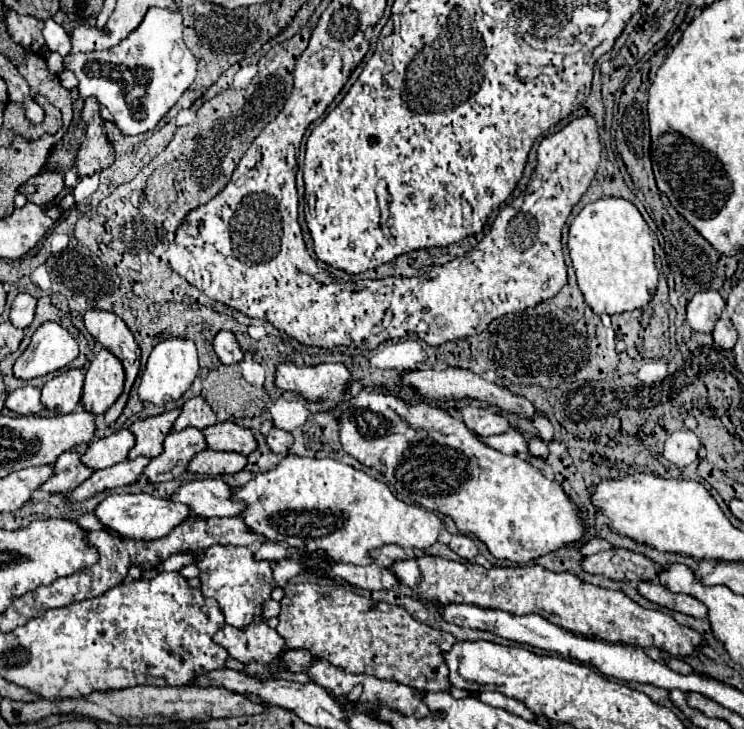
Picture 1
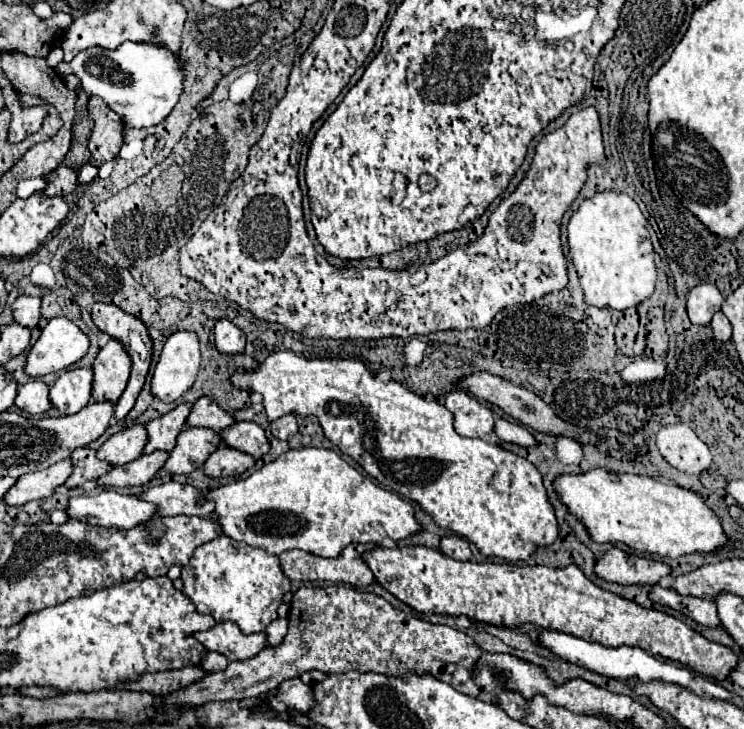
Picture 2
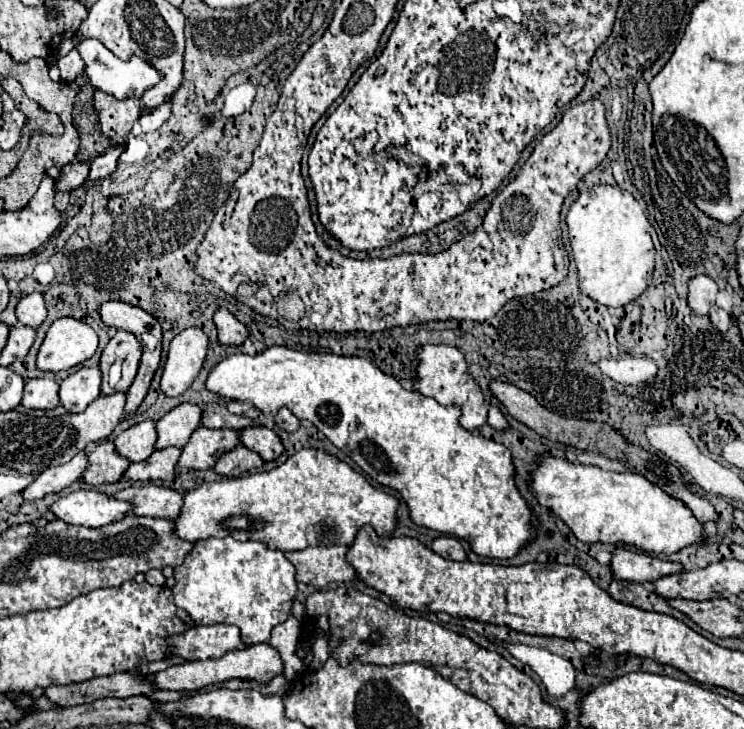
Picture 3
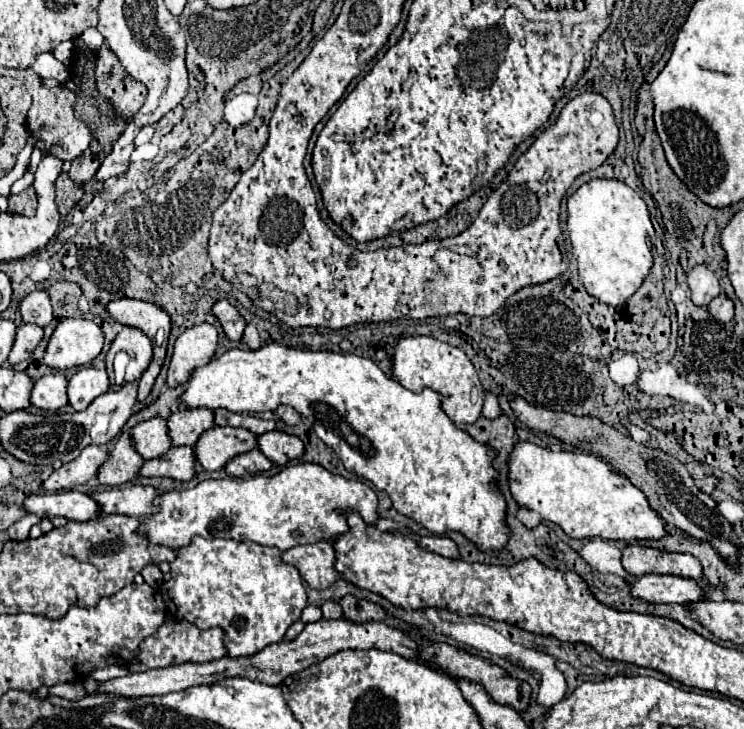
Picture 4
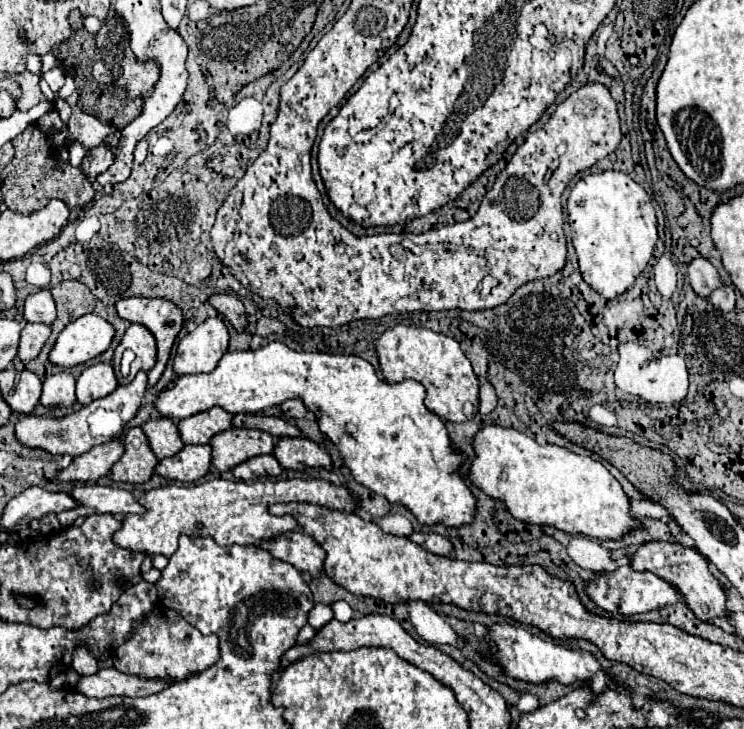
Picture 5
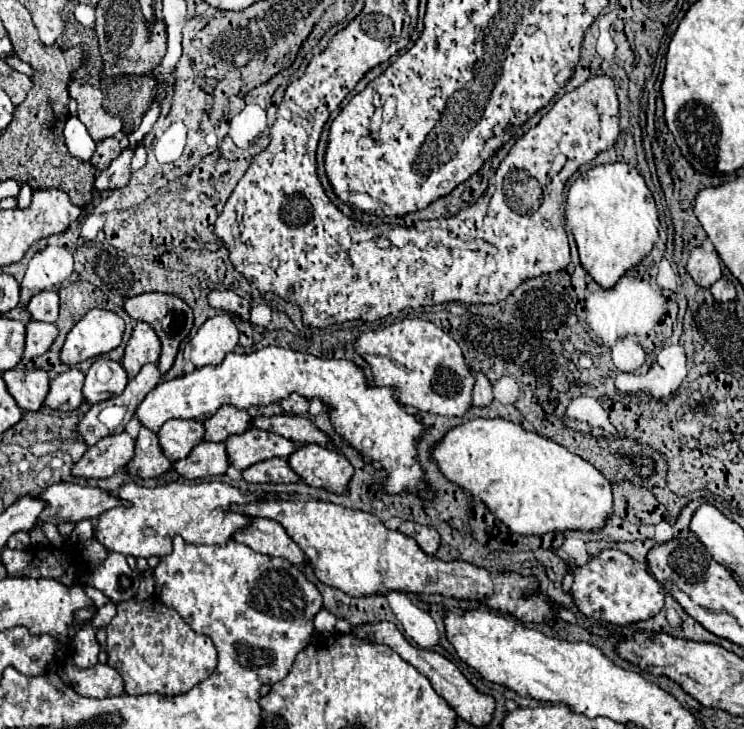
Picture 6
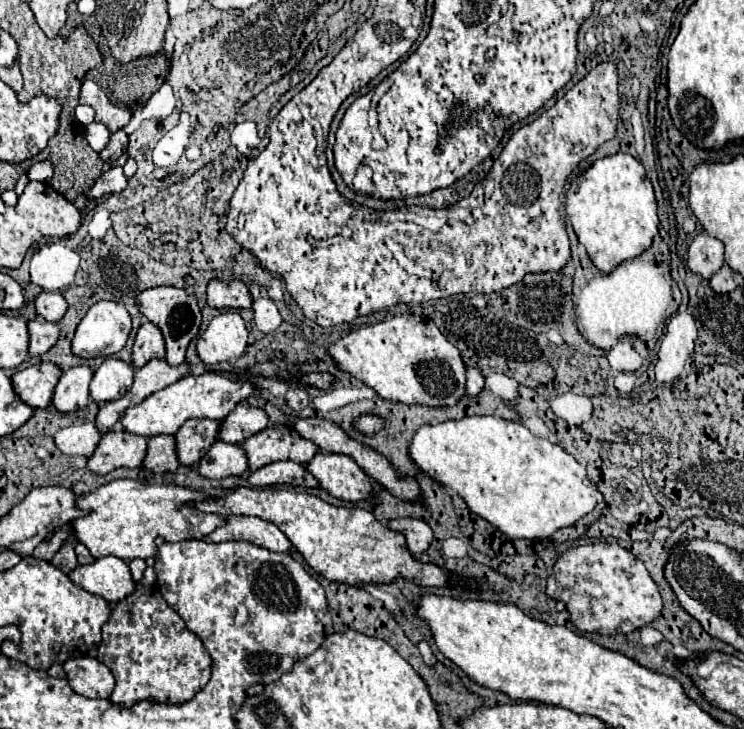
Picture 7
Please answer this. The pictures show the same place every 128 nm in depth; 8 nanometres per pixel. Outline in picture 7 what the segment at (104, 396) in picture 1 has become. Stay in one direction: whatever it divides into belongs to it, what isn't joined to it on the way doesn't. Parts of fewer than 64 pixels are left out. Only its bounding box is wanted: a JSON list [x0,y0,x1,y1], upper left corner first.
[132,322,166,370]

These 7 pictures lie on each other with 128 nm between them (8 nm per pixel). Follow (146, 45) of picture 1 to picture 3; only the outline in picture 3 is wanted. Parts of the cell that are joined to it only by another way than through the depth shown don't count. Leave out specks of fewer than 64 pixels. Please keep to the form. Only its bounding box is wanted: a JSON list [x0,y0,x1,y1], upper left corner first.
[78,38,172,132]

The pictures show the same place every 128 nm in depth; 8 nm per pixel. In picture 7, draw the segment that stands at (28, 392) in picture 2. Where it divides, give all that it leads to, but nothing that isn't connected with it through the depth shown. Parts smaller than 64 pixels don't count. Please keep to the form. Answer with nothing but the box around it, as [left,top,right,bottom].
[52,366,92,412]

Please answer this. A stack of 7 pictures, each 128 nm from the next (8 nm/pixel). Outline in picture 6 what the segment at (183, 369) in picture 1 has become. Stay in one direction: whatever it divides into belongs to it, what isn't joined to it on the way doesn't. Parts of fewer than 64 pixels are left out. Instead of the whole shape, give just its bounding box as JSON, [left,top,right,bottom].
[184,314,238,368]

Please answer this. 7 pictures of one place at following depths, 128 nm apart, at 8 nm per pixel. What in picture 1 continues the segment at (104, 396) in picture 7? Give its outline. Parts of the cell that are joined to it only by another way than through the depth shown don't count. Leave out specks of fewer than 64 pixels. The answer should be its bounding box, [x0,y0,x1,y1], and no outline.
[40,370,84,414]

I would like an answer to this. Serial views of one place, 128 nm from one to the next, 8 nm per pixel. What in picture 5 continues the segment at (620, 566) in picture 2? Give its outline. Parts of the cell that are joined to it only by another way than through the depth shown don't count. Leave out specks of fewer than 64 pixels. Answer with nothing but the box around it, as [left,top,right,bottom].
[630,542,728,622]

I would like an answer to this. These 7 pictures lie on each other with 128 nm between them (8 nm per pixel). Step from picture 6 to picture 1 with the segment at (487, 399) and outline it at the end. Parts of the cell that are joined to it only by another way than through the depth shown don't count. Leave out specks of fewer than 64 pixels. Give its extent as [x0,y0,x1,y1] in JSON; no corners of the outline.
[528,436,550,458]

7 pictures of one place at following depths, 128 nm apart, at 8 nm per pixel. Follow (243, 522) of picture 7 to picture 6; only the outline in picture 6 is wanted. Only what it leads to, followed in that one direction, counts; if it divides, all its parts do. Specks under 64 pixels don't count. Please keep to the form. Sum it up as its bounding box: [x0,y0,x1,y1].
[236,518,306,564]

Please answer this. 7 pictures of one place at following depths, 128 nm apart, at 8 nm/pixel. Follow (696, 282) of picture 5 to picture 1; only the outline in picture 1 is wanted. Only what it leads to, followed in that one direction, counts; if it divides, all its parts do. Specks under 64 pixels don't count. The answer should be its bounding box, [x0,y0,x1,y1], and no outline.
[688,290,726,332]

